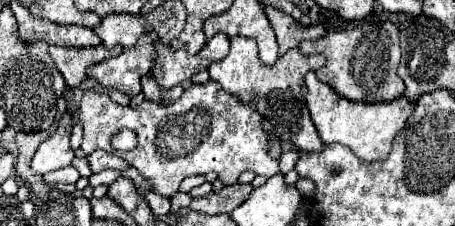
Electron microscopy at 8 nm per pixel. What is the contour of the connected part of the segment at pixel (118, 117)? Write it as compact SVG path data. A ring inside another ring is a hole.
M216 81L194 83L174 103L144 99L136 107L122 107L104 93L84 91L80 121L84 121L82 149L86 155L96 149L104 149L126 159L144 177L148 177L154 183L154 191L164 197L172 197L182 179L196 173L216 171L224 185L232 185L246 169L256 175L272 177L278 173L280 165L280 159L268 153L268 133L262 127L262 115L252 109L252 105L236 99L236 95L226 93ZM120 129L132 129L138 135L138 147L134 151L112 149L110 137Z

